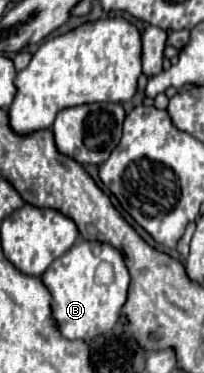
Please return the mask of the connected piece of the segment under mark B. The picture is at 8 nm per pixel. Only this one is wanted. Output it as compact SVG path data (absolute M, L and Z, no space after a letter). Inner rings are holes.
M79 240L71 250L67 250L63 256L59 256L43 274L41 274L43 286L53 296L53 310L51 316L55 318L57 330L61 336L69 340L91 340L99 334L109 332L119 318L121 306L127 300L127 288L129 288L129 272L125 268L123 256L119 250L115 250L109 244L101 242L89 242ZM101 262L109 262L113 266L115 278L109 280L109 284L97 284L95 280L95 268Z

